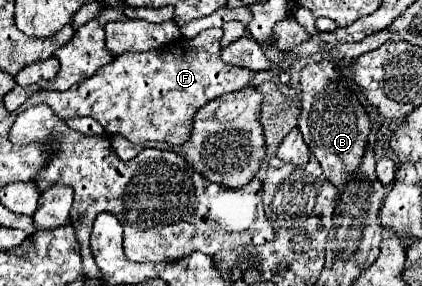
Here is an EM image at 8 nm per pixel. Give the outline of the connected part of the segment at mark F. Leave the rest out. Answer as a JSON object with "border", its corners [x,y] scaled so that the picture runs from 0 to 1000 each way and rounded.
{"border":[[[486,101],[462,136],[429,129],[429,136],[410,143],[410,164],[386,157],[353,185],[291,185],[291,192],[273,199],[258,227],[239,234],[220,269],[173,297],[159,318],[85,322],[76,336],[76,357],[66,357],[66,371],[57,371],[52,392],[66,374],[102,360],[116,367],[135,395],[135,409],[145,409],[149,423],[159,423],[178,402],[187,402],[187,409],[216,402],[220,416],[230,416],[244,437],[244,451],[258,472],[287,472],[320,507],[344,500],[344,493],[396,493],[410,507],[429,507],[429,500],[448,493],[448,479],[457,465],[457,409],[481,367],[491,367],[495,353],[505,353],[533,325],[571,318],[581,304],[600,297],[604,248],[528,220],[524,157],[519,157],[524,129],[528,129],[524,101]]]}

